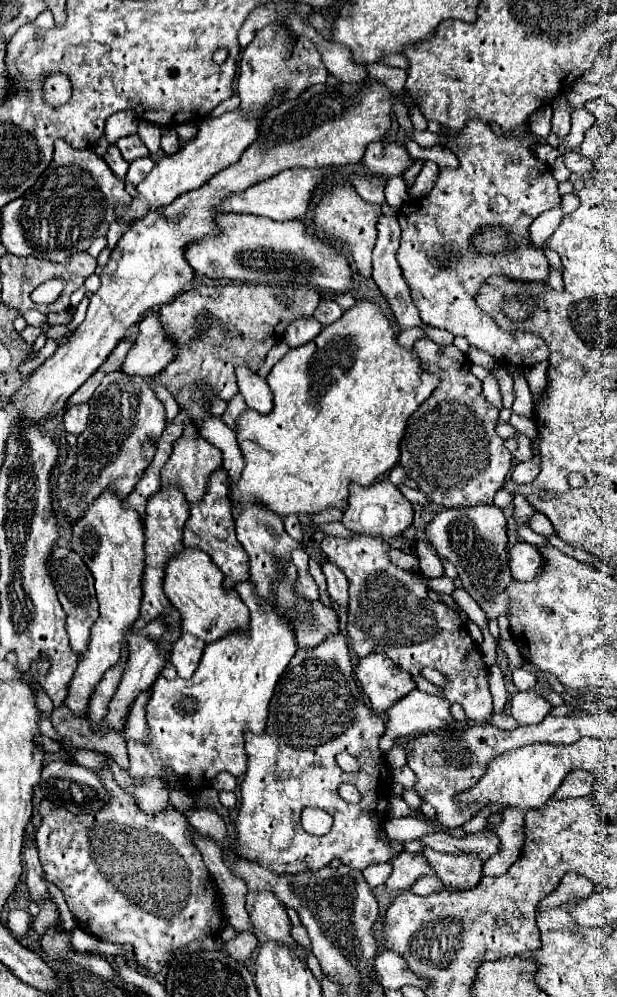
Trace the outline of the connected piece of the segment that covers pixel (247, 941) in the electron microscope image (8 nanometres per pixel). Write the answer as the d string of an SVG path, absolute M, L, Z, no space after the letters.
M241 932L233 940L225 942L225 952L239 962L245 962L255 948L257 948L257 938L251 932Z

